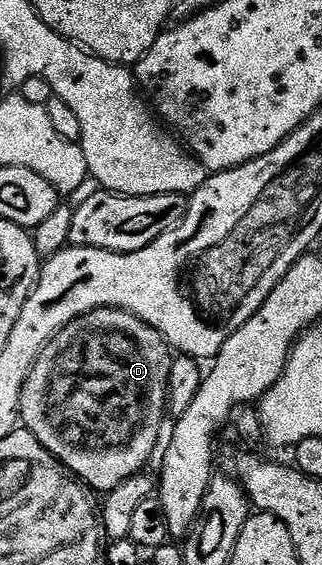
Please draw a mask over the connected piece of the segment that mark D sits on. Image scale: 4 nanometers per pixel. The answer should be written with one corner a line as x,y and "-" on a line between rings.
96,307
91,313
81,315
75,321
67,324
54,339
49,340
49,344
46,347
41,349
39,357
35,361
35,365
31,369
27,381
23,385
20,422
23,424
24,430
30,431
39,441
39,445
43,445
43,449
51,452
86,487
92,489
94,492
101,491
100,493
113,491
123,481
142,474
146,470
145,466
148,465
149,458
153,455
153,450
157,447
157,442
159,442
158,447
162,442
161,426
164,425
165,419
167,420
169,374
171,373
171,365
174,358
174,352
171,350
169,344
165,342
165,338
155,329
151,329
151,325
147,325
139,317
135,317
131,313
120,311
114,307

